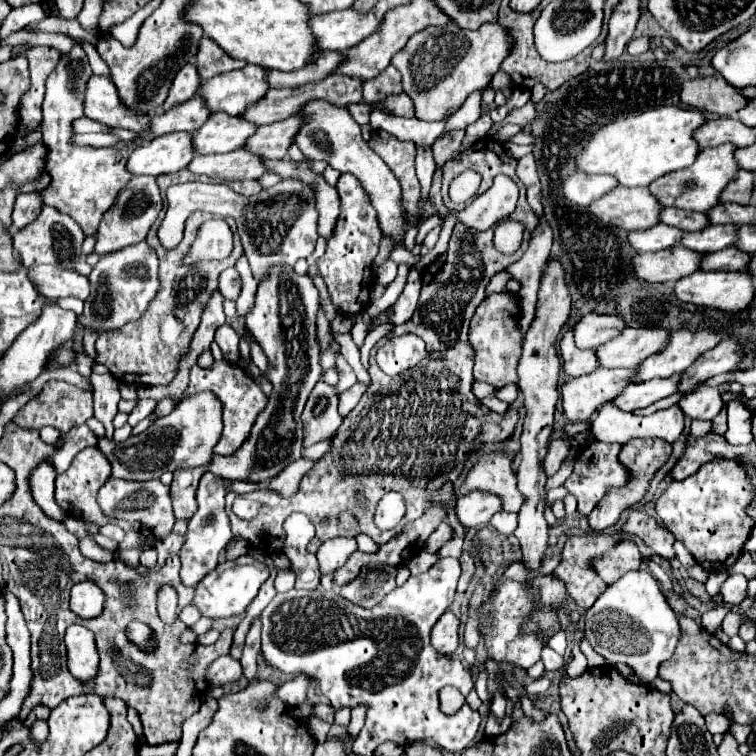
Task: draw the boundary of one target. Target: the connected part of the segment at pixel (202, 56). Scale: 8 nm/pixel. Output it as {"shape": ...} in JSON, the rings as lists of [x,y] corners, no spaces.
{"shape":[[[206,36],[200,40],[200,48],[198,48],[198,54],[196,54],[196,70],[198,70],[202,80],[212,78],[216,74],[238,70],[240,66],[246,66],[246,62],[230,58],[220,48],[216,48],[214,42]]]}

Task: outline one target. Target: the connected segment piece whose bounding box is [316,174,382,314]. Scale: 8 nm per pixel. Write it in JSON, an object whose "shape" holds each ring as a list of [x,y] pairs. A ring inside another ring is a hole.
{"shape":[[[342,174],[338,178],[336,190],[340,194],[338,224],[336,224],[332,238],[328,240],[326,252],[316,262],[316,266],[328,286],[332,304],[342,314],[358,314],[360,310],[364,310],[366,300],[368,300],[370,280],[372,280],[372,262],[378,254],[378,244],[380,244],[382,232],[378,226],[376,210],[372,208],[372,202],[356,176]]]}

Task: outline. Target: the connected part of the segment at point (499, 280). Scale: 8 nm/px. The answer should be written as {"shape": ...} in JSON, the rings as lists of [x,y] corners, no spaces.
{"shape":[[[498,272],[498,274],[494,274],[494,276],[490,278],[488,286],[486,286],[486,296],[496,294],[496,292],[502,292],[508,280],[510,280],[510,278],[508,278],[508,272]]]}

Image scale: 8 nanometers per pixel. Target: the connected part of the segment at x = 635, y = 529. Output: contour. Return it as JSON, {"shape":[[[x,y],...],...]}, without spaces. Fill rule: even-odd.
{"shape":[[[632,510],[628,522],[624,524],[624,532],[642,538],[644,544],[654,554],[658,554],[658,556],[662,556],[666,560],[676,558],[676,552],[674,552],[674,540],[676,538],[672,536],[670,530],[658,526],[658,522],[650,514],[646,514],[646,512]]]}

